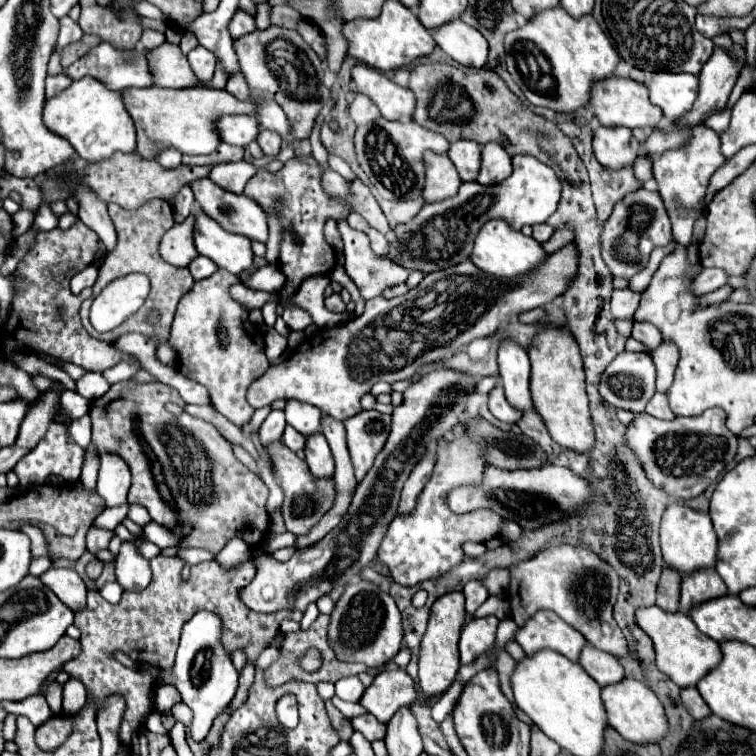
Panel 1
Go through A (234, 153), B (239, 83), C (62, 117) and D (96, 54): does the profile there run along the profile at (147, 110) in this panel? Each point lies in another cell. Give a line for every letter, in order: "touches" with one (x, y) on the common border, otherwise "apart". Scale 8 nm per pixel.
A: touches (203, 154)
B: touches (237, 96)
C: touches (131, 118)
D: touches (137, 87)

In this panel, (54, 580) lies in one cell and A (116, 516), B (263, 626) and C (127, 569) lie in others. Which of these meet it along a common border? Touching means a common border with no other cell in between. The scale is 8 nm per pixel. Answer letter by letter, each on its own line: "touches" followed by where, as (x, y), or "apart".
A: apart
B: touches (86, 603)
C: apart

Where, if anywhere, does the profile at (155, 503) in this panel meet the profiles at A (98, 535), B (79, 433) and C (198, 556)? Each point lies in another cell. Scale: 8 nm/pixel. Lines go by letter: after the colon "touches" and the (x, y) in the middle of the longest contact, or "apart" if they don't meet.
A: apart
B: touches (90, 429)
C: touches (199, 548)

